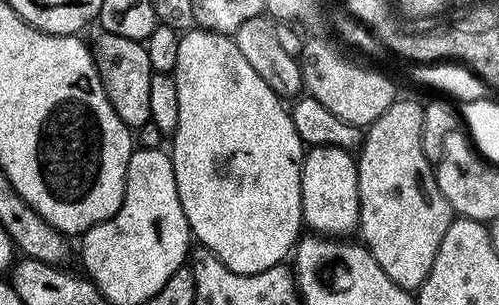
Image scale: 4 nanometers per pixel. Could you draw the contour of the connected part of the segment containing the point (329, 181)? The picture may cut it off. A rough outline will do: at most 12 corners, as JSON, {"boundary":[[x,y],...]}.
{"boundary":[[352,151],[303,155],[308,231],[347,236],[359,225]]}

